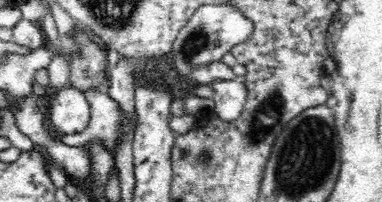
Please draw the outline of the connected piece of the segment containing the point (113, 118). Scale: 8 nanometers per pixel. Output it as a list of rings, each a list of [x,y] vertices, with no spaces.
[[[88,92],[85,96],[91,108],[88,126],[78,134],[64,134],[56,130],[52,132],[68,146],[82,146],[88,140],[101,140],[105,148],[115,151],[114,146],[118,144],[120,120],[122,120],[120,105],[108,94],[101,94],[101,92]]]

